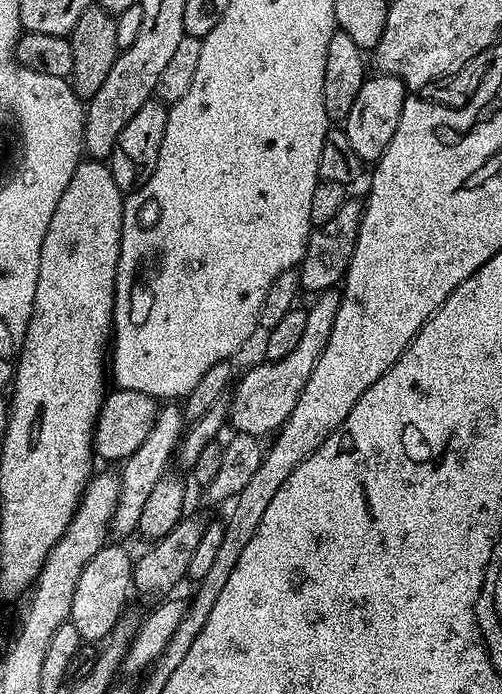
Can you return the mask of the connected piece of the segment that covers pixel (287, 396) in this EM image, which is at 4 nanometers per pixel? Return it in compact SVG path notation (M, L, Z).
M329 290L315 297L312 308L307 309L306 331L290 354L281 360L265 359L264 364L256 364L244 377L237 379L230 399L230 424L236 427L237 433L246 436L261 437L262 434L273 433L290 418L326 342L330 338L330 330L334 328L334 318L338 314L340 292Z

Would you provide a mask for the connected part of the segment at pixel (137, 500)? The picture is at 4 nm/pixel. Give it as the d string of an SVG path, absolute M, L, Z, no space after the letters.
M168 402L168 404L157 411L154 418L154 426L150 426L150 434L146 434L146 440L142 442L142 446L138 446L138 450L134 450L134 454L130 454L127 460L123 461L121 472L118 472L120 482L120 493L118 494L118 502L114 506L114 514L112 515L111 531L116 532L120 536L128 536L131 532L135 533L140 527L140 519L142 518L142 506L146 506L146 501L150 499L150 494L154 491L154 486L158 486L158 482L165 475L164 472L171 462L172 456L177 455L178 445L186 431L186 417L183 407L176 402Z

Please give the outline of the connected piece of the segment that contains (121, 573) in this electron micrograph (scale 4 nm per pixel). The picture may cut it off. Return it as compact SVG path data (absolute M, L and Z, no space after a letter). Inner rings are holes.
M105 543L104 548L98 550L98 554L94 554L94 558L90 558L90 562L86 562L82 576L78 578L78 584L74 586L74 596L70 606L70 622L78 630L80 637L88 642L103 641L111 634L115 624L126 612L124 603L128 600L128 591L131 593L134 588L132 582L133 557L128 557L126 549L119 548L118 545L112 543Z

